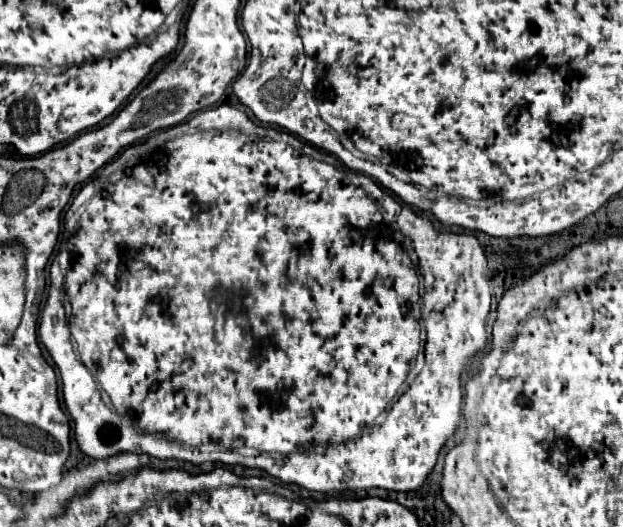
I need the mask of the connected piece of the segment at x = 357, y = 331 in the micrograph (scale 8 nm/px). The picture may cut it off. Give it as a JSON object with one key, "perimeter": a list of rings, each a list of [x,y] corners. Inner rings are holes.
{"perimeter":[[[225,102],[198,112],[184,124],[162,130],[148,140],[126,148],[86,186],[82,186],[64,216],[62,242],[50,266],[49,295],[40,318],[38,334],[60,371],[62,394],[74,420],[74,436],[84,454],[92,458],[112,458],[112,454],[120,452],[144,452],[160,460],[176,458],[192,464],[242,464],[248,468],[260,468],[286,484],[298,484],[312,492],[340,492],[344,488],[384,488],[408,492],[422,486],[438,460],[440,448],[454,434],[460,422],[460,374],[464,364],[484,350],[488,342],[486,318],[496,308],[498,300],[494,300],[490,292],[486,256],[474,236],[438,230],[428,218],[400,206],[372,178],[352,172],[344,164],[332,160],[334,156],[318,152],[308,142],[298,140],[292,134],[280,134],[280,130],[266,128]],[[402,232],[412,242],[418,256],[415,267],[417,271],[420,268],[420,273],[416,272],[406,252]],[[420,305],[421,320],[424,320],[428,336],[424,352],[426,366],[410,384],[408,392],[400,396],[396,404],[392,404],[394,418],[384,420],[388,402],[404,384],[410,364],[416,360],[420,350]]]}

